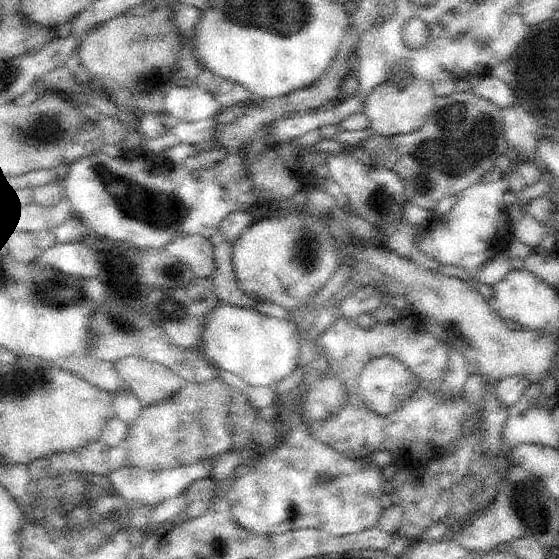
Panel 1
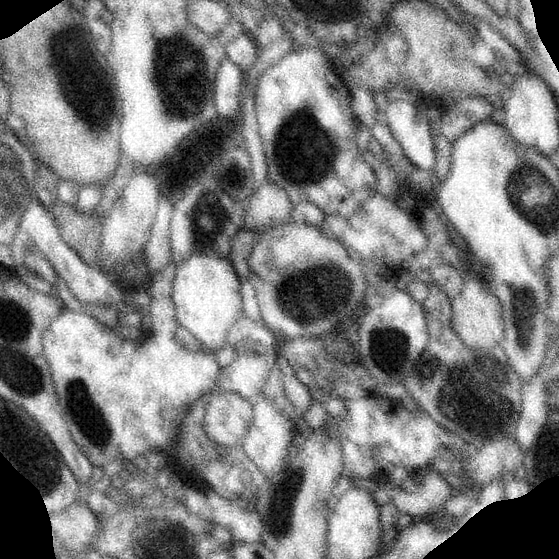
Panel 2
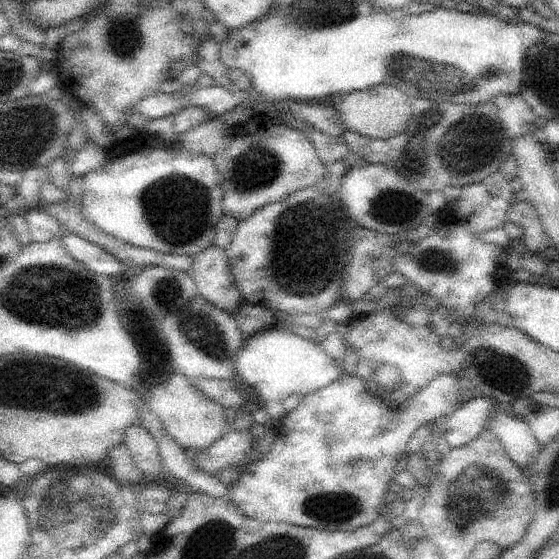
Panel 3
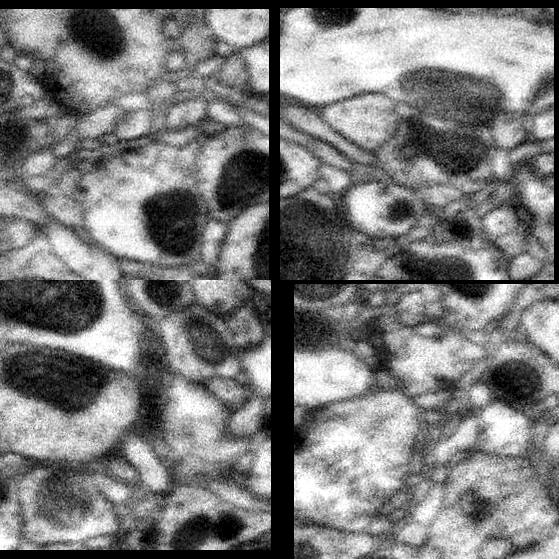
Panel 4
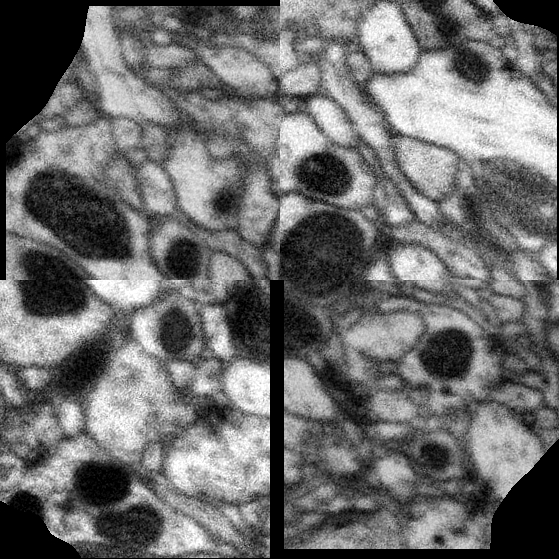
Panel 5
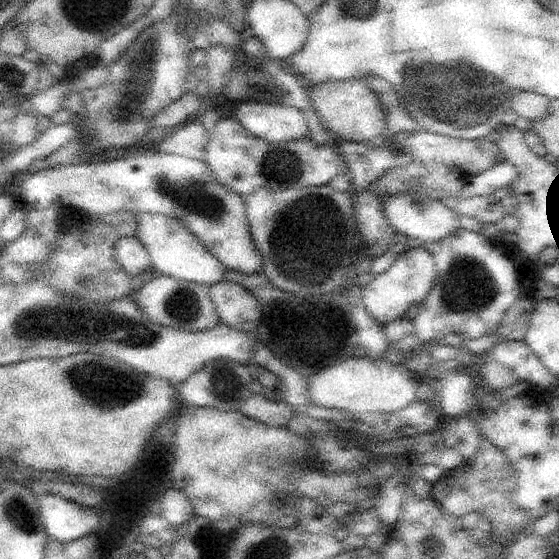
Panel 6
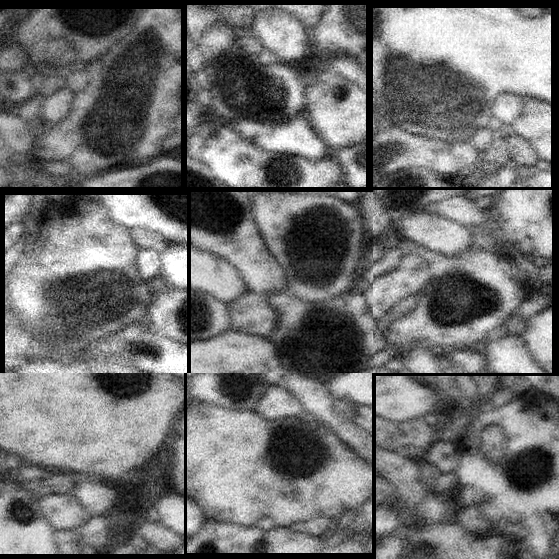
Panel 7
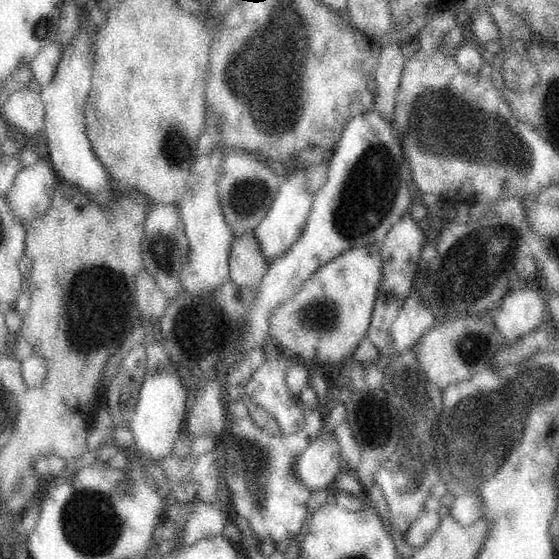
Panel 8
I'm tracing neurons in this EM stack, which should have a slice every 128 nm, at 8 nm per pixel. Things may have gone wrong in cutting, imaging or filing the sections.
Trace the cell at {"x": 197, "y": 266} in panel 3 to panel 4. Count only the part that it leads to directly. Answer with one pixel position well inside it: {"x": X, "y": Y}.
{"x": 217, "y": 288}

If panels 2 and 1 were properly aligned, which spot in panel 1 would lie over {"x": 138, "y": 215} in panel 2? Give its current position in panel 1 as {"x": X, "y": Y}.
{"x": 166, "y": 386}

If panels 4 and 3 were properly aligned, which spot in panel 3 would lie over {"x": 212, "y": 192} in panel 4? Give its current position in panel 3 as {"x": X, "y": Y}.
{"x": 223, "y": 183}

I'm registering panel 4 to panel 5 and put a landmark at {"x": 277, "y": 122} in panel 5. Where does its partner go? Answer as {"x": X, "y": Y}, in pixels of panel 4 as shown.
{"x": 186, "y": 148}

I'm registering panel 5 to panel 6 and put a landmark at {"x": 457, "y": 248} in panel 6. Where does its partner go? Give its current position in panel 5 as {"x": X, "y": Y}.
{"x": 455, "y": 324}

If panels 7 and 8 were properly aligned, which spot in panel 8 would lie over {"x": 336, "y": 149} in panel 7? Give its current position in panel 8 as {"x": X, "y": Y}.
{"x": 413, "y": 344}

